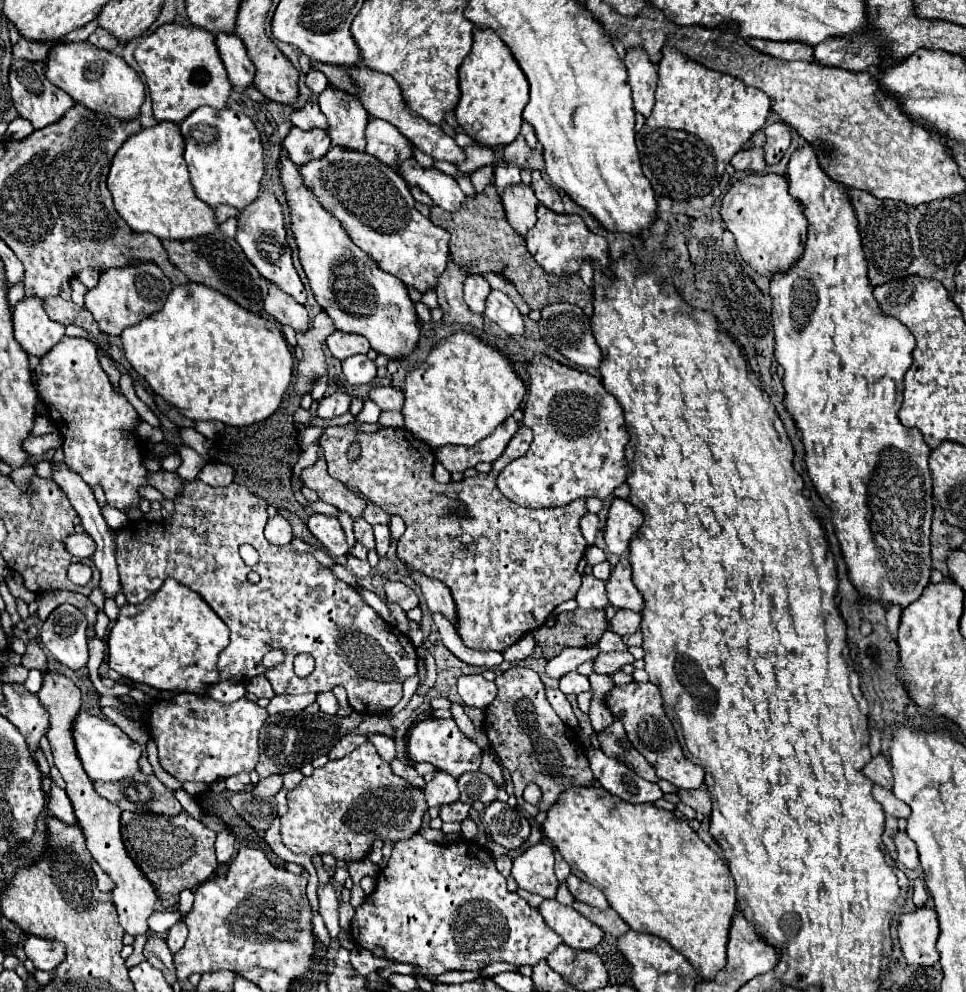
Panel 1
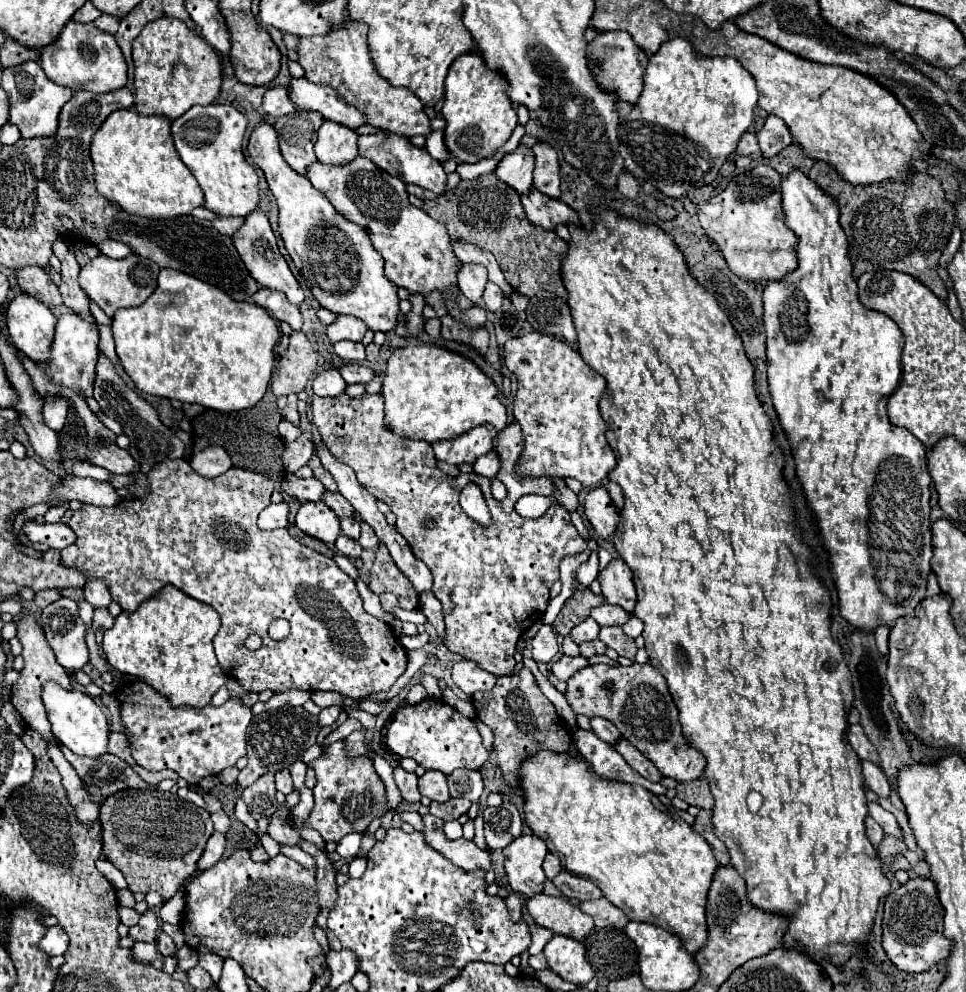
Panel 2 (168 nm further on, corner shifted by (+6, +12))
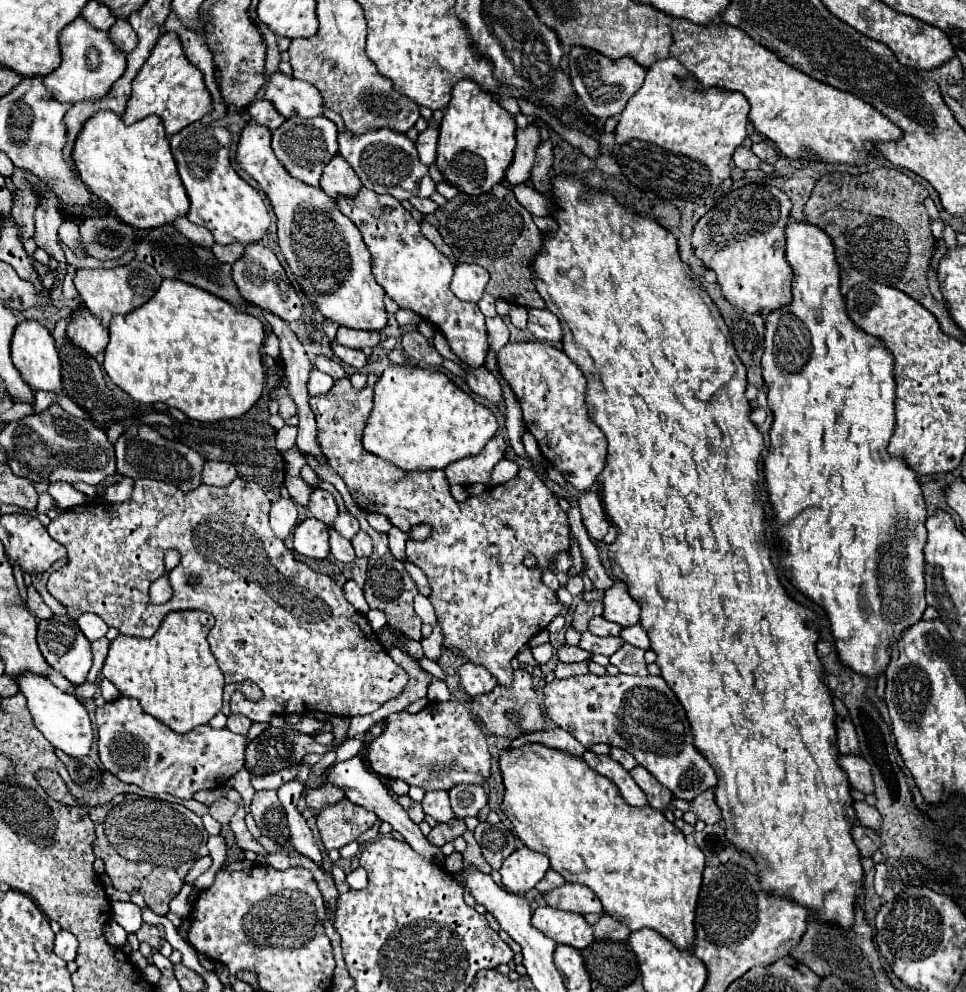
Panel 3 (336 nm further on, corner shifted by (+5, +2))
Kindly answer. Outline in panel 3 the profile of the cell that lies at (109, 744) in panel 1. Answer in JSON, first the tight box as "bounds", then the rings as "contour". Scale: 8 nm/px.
{"bounds":[17,673,93,759],"contour":[[[33,673],[21,675],[17,679],[17,685],[19,685],[19,691],[27,697],[27,707],[33,715],[35,725],[55,749],[61,749],[75,759],[89,755],[91,743],[93,743],[93,727],[85,705],[75,695],[57,689],[47,677],[33,675]]]}

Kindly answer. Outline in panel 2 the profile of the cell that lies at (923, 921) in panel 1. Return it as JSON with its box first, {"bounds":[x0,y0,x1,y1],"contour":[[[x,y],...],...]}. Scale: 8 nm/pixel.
{"bounds":[882,877,950,973],"contour":[[[914,877],[900,885],[896,891],[886,895],[884,903],[884,919],[882,919],[882,947],[888,959],[906,973],[924,973],[938,963],[946,961],[950,955],[950,943],[942,929],[944,929],[944,909],[938,901],[936,885],[932,879]]]}

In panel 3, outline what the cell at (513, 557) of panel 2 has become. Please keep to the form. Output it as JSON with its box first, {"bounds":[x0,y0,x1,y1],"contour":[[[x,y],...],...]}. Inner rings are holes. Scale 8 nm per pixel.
{"bounds":[309,379,571,687],"contour":[[[341,379],[333,385],[333,389],[327,395],[311,397],[309,403],[317,419],[321,451],[329,459],[329,465],[347,483],[357,505],[363,511],[385,515],[403,533],[407,533],[417,523],[429,523],[433,527],[433,533],[427,541],[407,539],[405,553],[407,559],[421,567],[429,579],[429,601],[433,603],[439,625],[443,629],[443,647],[447,651],[457,649],[457,657],[483,665],[491,675],[495,675],[499,687],[511,687],[511,659],[519,653],[519,649],[523,649],[529,643],[533,635],[543,631],[553,621],[553,617],[567,613],[567,607],[563,607],[557,595],[541,581],[541,575],[551,567],[555,557],[571,549],[569,519],[567,513],[559,507],[557,497],[545,487],[545,483],[537,477],[537,473],[531,467],[525,467],[519,469],[519,473],[505,485],[495,485],[493,489],[487,489],[481,495],[473,495],[463,503],[457,503],[451,497],[449,483],[443,471],[405,471],[395,467],[395,463],[387,459],[381,459],[373,453],[369,455],[369,451],[363,449],[361,437],[367,419],[373,411],[373,389],[365,387],[361,391],[355,391],[349,379]],[[527,553],[537,557],[537,563],[533,567],[527,567],[523,563]]]}

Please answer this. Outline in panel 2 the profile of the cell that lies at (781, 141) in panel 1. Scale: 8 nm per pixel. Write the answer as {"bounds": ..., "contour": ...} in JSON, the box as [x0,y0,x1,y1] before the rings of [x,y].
{"bounds":[756,115,792,157],"contour":[[[768,115],[764,127],[756,133],[756,137],[758,137],[758,143],[760,143],[764,157],[774,157],[782,149],[792,145],[792,135],[790,135],[788,127],[784,125],[782,119],[778,119],[774,115]]]}

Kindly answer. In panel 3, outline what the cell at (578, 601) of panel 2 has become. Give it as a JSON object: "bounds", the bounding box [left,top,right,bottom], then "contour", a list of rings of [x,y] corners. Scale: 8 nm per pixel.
{"bounds":[571,599,603,633],"contour":[[[581,599],[573,611],[571,627],[575,631],[583,633],[583,631],[587,631],[587,625],[595,615],[603,615],[603,601],[583,601]]]}

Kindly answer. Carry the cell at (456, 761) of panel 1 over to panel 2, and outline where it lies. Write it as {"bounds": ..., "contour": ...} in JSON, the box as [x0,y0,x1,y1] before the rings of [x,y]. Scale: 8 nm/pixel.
{"bounds":[384,697,488,775],"contour":[[[428,697],[418,705],[404,705],[394,713],[394,721],[386,725],[384,743],[396,757],[412,757],[420,767],[442,771],[450,775],[454,769],[480,769],[488,759],[488,751],[482,745],[482,737],[476,723],[460,715],[454,707],[442,699]]]}

